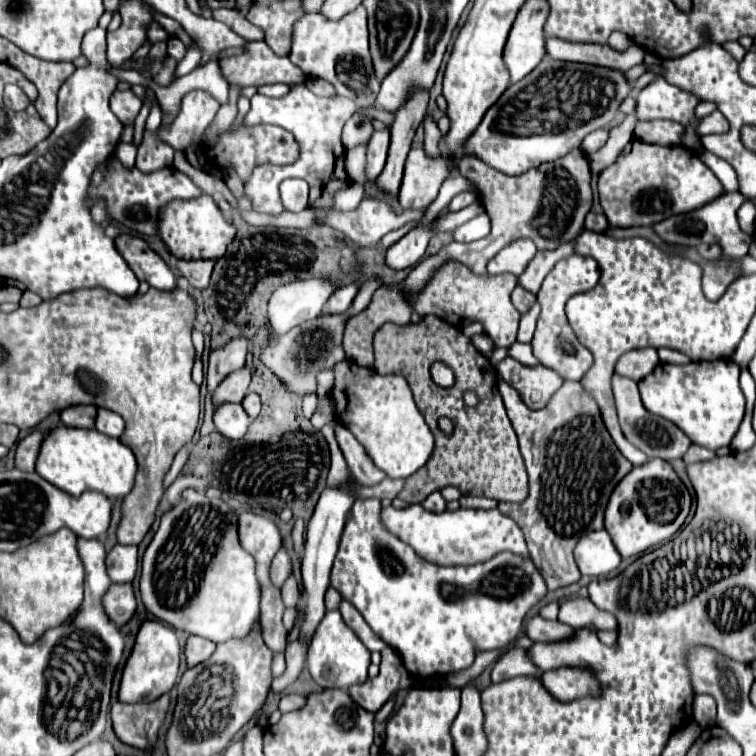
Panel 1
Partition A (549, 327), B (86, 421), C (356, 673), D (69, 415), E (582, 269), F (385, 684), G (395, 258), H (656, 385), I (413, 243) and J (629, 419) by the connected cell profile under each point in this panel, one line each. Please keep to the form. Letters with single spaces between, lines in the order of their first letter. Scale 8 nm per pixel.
A E
B D
C
F
G I
H
J

